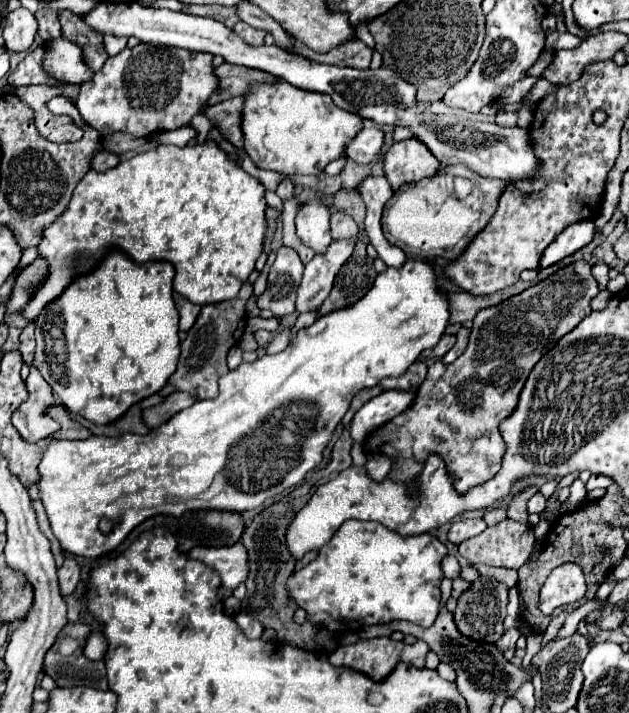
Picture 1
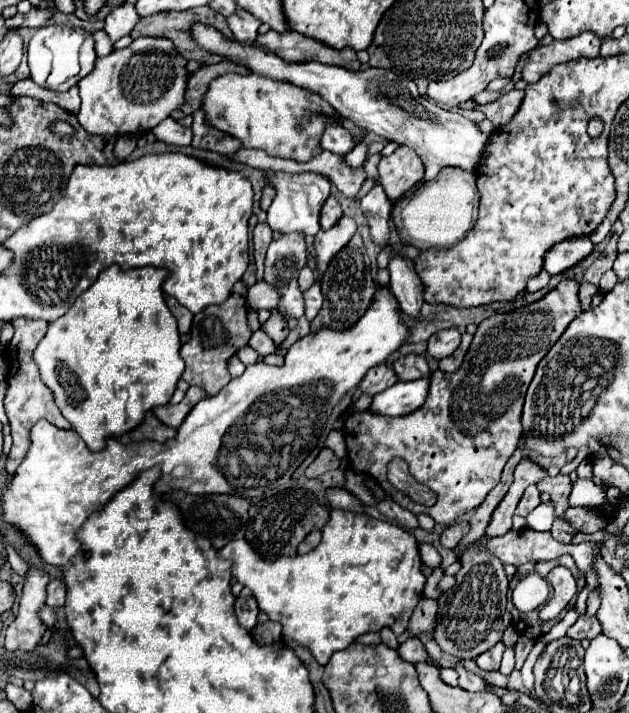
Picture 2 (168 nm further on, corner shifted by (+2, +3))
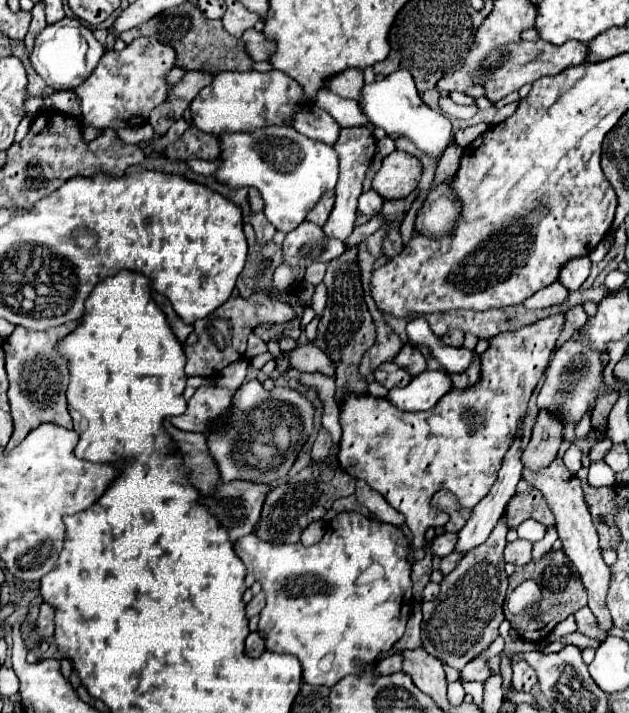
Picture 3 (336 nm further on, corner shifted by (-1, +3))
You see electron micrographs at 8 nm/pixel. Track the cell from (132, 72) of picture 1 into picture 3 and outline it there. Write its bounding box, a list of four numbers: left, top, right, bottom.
[74,38,176,130]

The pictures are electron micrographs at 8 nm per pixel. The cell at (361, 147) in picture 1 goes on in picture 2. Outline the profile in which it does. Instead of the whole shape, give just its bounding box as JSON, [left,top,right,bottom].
[321,124,355,156]

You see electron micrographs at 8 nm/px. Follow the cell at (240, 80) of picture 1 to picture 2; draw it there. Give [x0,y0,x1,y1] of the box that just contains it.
[173,62,243,118]

